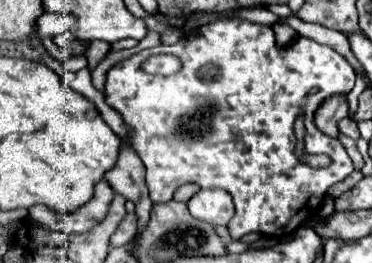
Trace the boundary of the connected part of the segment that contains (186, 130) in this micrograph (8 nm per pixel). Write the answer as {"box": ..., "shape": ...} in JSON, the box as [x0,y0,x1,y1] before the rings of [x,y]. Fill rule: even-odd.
{"box":[106,18,356,240],"shape":[[[232,18],[232,20],[216,20],[216,22],[210,22],[210,24],[204,24],[202,28],[198,28],[198,30],[194,30],[194,32],[186,34],[184,38],[180,38],[180,40],[178,40],[176,44],[172,44],[172,46],[160,44],[160,46],[156,46],[156,48],[142,50],[142,52],[134,54],[132,58],[122,60],[122,62],[118,62],[116,66],[112,66],[112,68],[106,72],[106,102],[108,102],[112,108],[116,108],[116,110],[122,114],[124,122],[126,122],[128,126],[132,126],[132,130],[134,130],[134,132],[132,132],[132,148],[140,154],[140,158],[142,158],[142,162],[144,162],[144,166],[146,166],[146,184],[148,184],[152,202],[158,204],[158,202],[168,202],[168,200],[172,200],[172,194],[176,192],[176,188],[182,186],[182,184],[188,184],[188,182],[194,182],[194,184],[198,184],[200,188],[224,188],[224,190],[234,198],[234,206],[236,206],[236,216],[228,222],[228,232],[230,232],[230,236],[232,236],[234,240],[240,240],[244,234],[250,234],[250,232],[260,232],[260,234],[268,234],[268,236],[282,236],[284,230],[286,230],[286,226],[288,226],[288,222],[290,222],[292,218],[296,218],[296,214],[298,214],[300,210],[304,210],[308,198],[318,198],[318,204],[320,204],[320,200],[324,198],[324,192],[326,192],[332,184],[336,184],[336,182],[340,182],[340,180],[344,180],[346,176],[352,174],[354,166],[352,166],[352,160],[350,160],[350,156],[346,154],[344,146],[342,146],[338,140],[334,140],[334,138],[322,134],[322,132],[316,128],[316,124],[314,124],[314,112],[318,110],[318,106],[320,106],[328,96],[350,92],[350,90],[354,88],[354,80],[356,80],[354,68],[346,62],[344,56],[340,56],[340,54],[338,54],[336,50],[332,50],[330,46],[324,46],[324,44],[318,44],[318,42],[314,42],[314,40],[310,40],[310,38],[300,36],[300,38],[298,38],[294,44],[290,44],[288,48],[278,48],[278,46],[276,46],[276,40],[274,40],[274,32],[272,32],[270,26],[252,24],[252,22],[246,22],[246,20],[236,20],[236,18]],[[154,54],[174,54],[174,56],[180,58],[182,68],[180,68],[176,74],[170,74],[170,76],[146,74],[146,72],[142,70],[142,62],[144,62],[144,58],[150,58],[150,56],[154,56]],[[312,88],[318,88],[318,94],[316,94],[316,96],[308,96],[308,92],[310,92]],[[302,110],[306,110],[304,152],[306,152],[306,154],[328,154],[328,156],[332,158],[332,164],[330,164],[328,168],[310,168],[310,166],[302,164],[302,162],[298,160],[298,156],[294,154],[294,152],[296,152],[294,120],[296,120],[296,116],[298,116]]]}

